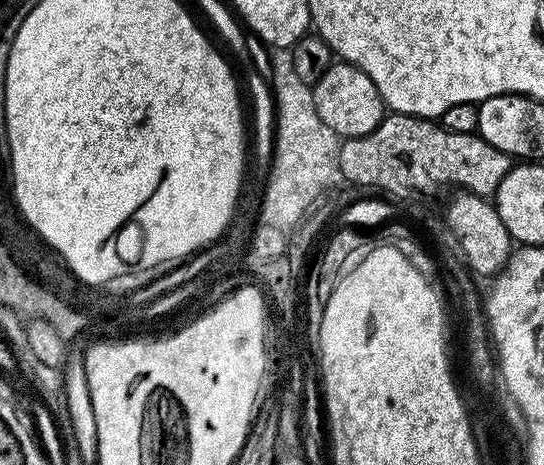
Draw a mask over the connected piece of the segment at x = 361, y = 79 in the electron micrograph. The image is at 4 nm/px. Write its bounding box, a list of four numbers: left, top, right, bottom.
[312,61,385,138]

